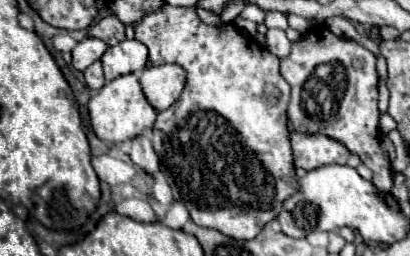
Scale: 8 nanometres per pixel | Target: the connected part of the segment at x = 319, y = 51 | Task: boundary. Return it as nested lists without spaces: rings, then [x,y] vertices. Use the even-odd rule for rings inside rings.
[[[311,25],[299,41],[291,43],[291,53],[281,59],[281,75],[291,85],[291,101],[289,101],[289,127],[301,133],[325,133],[341,141],[351,153],[359,155],[363,165],[373,171],[373,185],[381,193],[389,193],[393,187],[391,165],[381,151],[381,135],[377,127],[379,109],[377,109],[377,71],[375,71],[375,55],[359,45],[357,41],[337,37],[329,31],[327,25]]]

